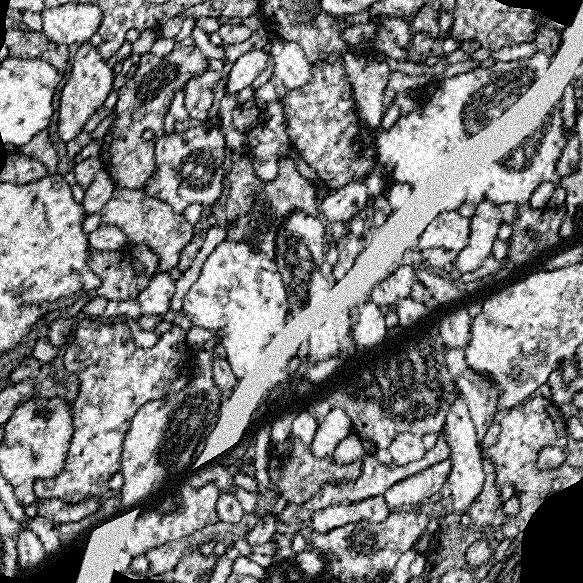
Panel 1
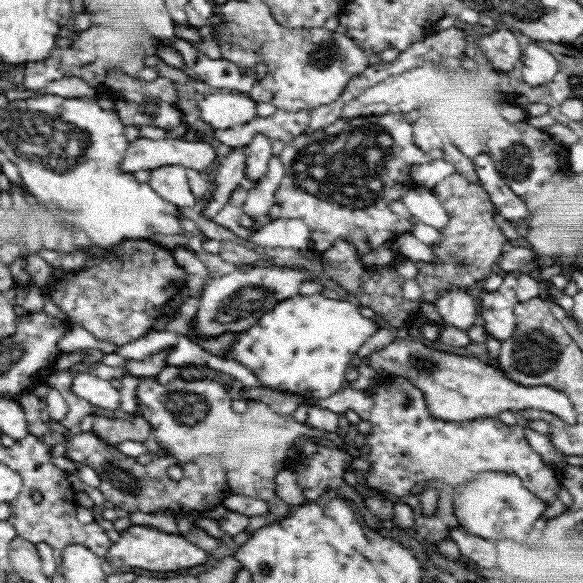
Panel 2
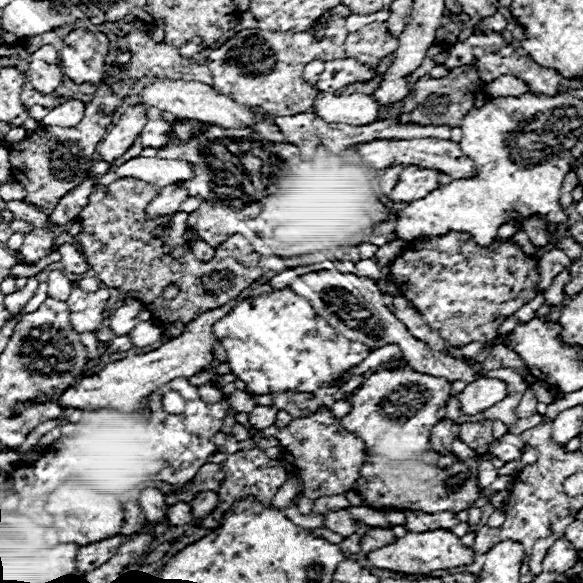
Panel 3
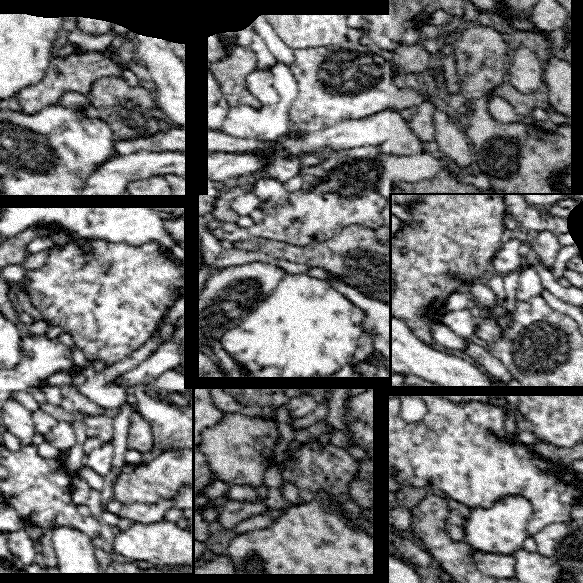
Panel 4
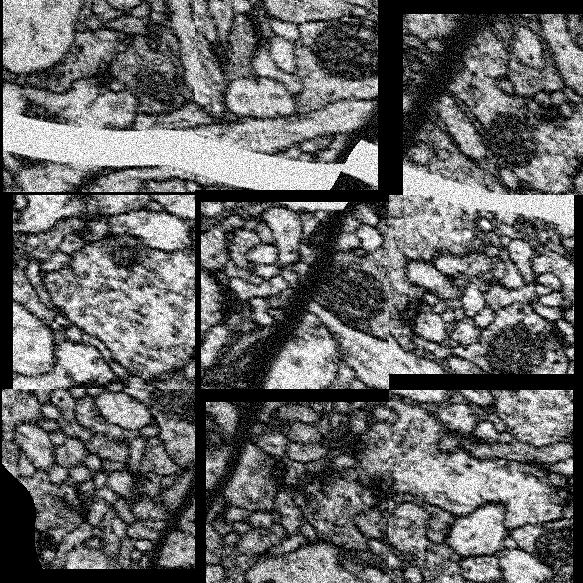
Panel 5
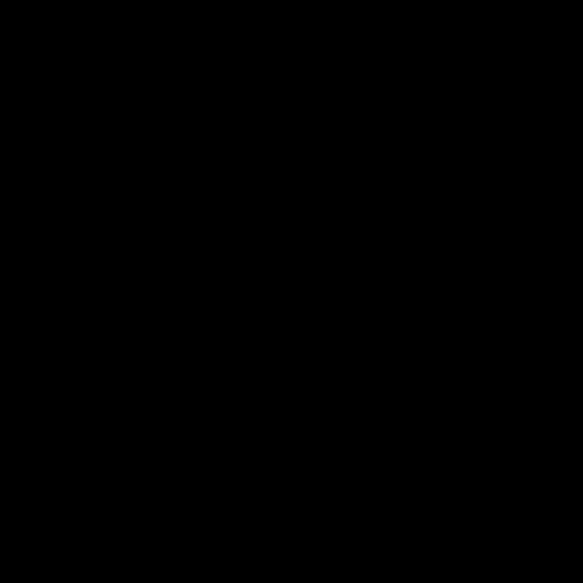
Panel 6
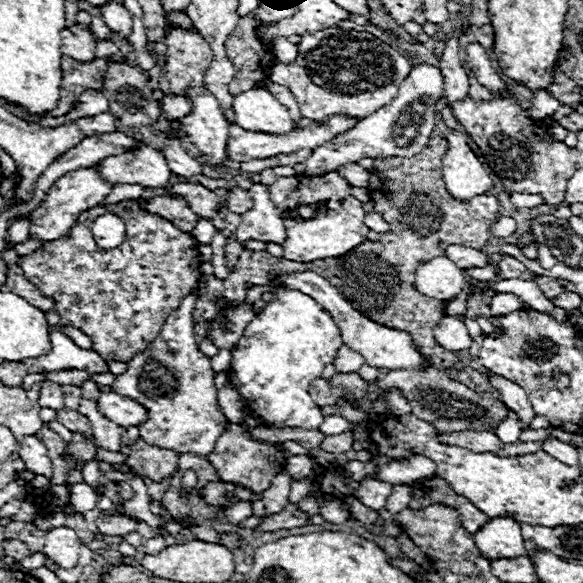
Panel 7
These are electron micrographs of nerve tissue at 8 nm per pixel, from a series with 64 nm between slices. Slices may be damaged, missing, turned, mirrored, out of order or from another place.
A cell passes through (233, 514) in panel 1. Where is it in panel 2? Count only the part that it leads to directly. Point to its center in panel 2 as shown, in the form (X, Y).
(526, 287)

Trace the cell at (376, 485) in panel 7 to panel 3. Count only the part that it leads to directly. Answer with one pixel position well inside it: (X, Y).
(203, 503)

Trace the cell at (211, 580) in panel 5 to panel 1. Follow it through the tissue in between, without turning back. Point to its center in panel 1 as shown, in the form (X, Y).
(89, 81)

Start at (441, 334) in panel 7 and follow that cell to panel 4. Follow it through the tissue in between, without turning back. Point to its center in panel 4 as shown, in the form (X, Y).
(461, 322)

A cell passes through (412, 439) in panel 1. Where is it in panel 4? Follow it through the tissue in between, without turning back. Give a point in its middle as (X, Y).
(423, 126)

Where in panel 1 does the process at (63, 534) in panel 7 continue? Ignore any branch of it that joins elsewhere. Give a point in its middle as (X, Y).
(65, 25)

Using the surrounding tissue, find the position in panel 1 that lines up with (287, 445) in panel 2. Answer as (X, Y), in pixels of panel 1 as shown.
(144, 254)

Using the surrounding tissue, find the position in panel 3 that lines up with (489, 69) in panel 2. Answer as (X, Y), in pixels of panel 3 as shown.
(93, 69)

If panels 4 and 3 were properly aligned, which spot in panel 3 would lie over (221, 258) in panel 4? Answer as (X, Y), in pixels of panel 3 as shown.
(365, 270)

